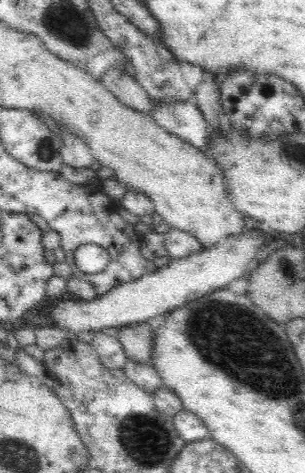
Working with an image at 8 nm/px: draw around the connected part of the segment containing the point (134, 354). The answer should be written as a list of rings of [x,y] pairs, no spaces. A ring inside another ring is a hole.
[[[148,322],[125,326],[118,331],[116,337],[120,340],[126,352],[127,360],[144,365],[153,365],[154,323]]]

